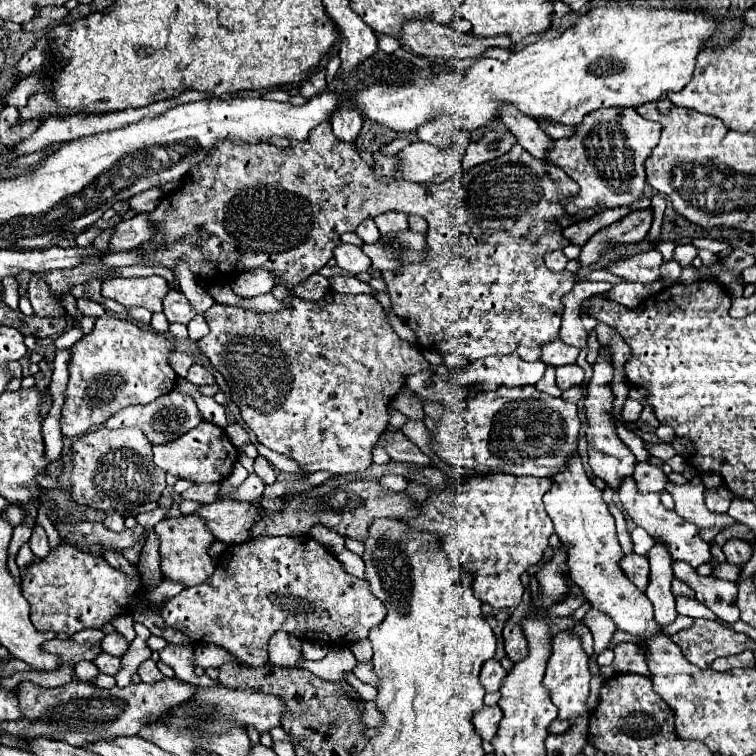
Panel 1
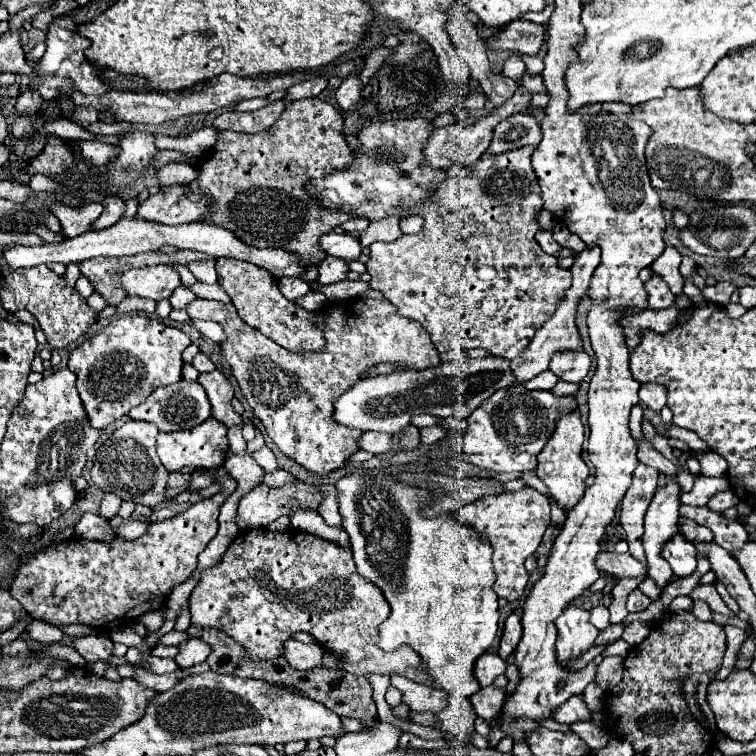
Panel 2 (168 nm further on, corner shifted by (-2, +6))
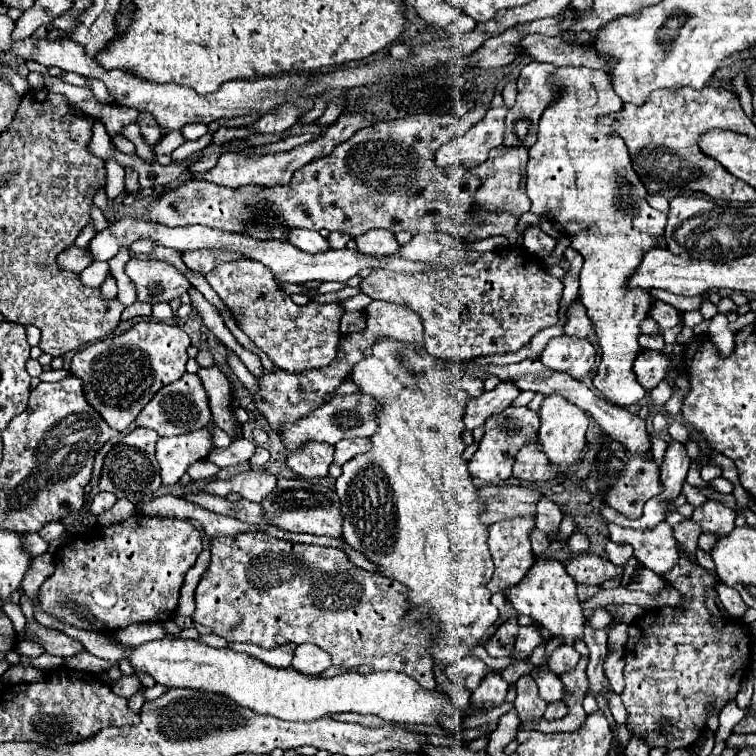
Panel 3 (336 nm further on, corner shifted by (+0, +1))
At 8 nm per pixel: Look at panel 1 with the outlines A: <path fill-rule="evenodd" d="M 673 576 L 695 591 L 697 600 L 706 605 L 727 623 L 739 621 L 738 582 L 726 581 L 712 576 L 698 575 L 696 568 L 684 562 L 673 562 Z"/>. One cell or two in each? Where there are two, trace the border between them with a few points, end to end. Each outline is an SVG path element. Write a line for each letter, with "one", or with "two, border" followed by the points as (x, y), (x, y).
A: one

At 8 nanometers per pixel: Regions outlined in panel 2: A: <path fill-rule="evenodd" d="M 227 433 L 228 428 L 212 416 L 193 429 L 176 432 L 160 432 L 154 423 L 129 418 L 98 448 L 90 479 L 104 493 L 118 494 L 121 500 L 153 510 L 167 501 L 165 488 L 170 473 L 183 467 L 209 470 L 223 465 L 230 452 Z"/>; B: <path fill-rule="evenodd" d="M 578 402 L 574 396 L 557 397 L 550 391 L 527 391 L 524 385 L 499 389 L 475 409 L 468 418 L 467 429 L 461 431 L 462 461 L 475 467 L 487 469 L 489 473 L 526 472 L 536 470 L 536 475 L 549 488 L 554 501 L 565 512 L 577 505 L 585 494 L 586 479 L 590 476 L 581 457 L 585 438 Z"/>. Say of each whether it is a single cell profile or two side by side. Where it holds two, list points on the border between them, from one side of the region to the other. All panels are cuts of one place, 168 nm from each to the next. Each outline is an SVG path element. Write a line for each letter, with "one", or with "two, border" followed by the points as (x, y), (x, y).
A: two, border (160, 432), (156, 436), (155, 450), (160, 462), (169, 473)
B: two, border (576, 408), (561, 415), (556, 420), (549, 438), (536, 456), (536, 469)

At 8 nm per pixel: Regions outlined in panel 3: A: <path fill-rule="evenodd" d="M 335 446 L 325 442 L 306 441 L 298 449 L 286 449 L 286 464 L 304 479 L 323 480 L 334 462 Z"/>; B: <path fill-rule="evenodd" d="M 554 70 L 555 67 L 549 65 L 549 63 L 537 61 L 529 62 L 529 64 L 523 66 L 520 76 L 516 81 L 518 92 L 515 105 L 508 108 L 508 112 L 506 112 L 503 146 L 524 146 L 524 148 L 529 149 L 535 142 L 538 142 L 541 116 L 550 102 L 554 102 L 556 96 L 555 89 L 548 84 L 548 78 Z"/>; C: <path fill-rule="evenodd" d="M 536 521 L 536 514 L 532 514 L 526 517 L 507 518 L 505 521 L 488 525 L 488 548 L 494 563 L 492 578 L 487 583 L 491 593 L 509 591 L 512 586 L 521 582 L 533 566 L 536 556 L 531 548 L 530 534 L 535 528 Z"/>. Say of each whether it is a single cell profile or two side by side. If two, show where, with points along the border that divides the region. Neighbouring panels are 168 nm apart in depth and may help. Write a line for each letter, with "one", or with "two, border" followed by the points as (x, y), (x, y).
A: one
B: one
C: one

